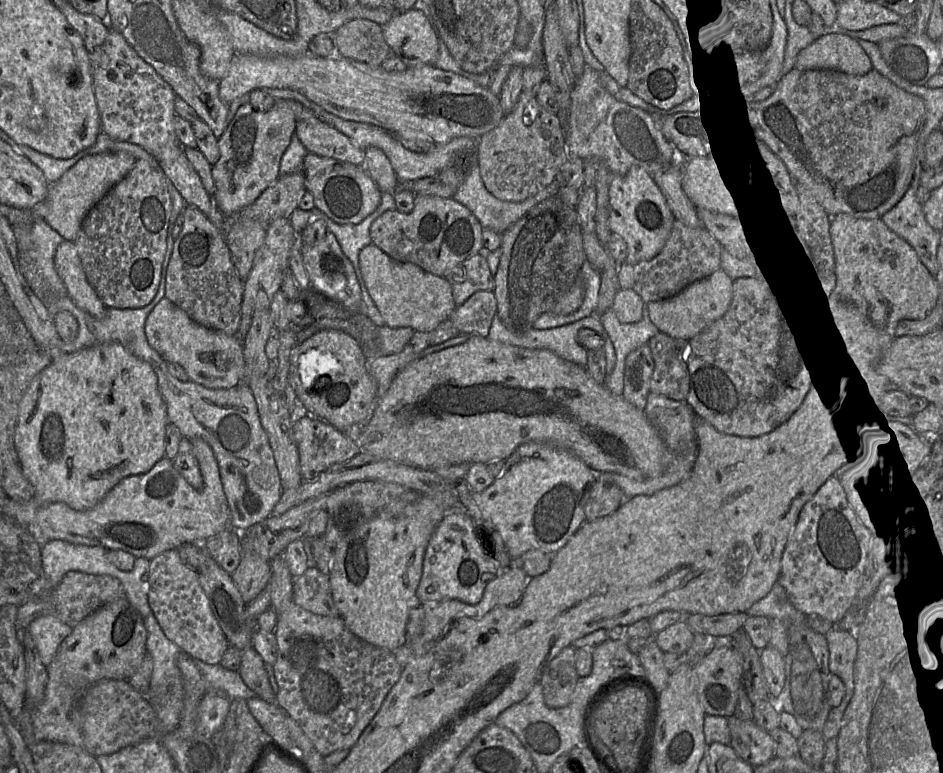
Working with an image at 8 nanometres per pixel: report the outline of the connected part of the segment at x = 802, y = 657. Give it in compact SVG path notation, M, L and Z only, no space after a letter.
M777 581L771 590L746 611L747 616L765 616L783 621L788 629L788 649L784 656L785 683L775 700L780 711L791 714L803 729L821 731L831 710L828 683L829 648L826 635L814 631L806 623L806 616L789 600L783 586Z

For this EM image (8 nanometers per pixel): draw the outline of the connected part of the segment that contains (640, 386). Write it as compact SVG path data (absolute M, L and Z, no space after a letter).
M648 343L636 348L626 357L621 395L642 410L646 406L647 396L650 393L653 368L654 360Z

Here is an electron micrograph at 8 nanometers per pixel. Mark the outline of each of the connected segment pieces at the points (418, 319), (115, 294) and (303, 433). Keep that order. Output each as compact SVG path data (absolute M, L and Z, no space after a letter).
M374 244L365 246L360 251L359 266L369 295L388 327L410 327L414 331L430 332L440 323L449 319L457 307L452 294L452 286L444 276L426 272L412 263L396 261Z
M136 160L130 172L89 210L74 240L86 278L107 308L142 308L155 297L161 279L172 210L171 181L154 160Z
M302 404L296 405L292 414L292 432L300 459L300 472L303 481L311 481L319 477L332 465L348 461L359 452L357 444L347 435L331 424L324 424L306 416Z

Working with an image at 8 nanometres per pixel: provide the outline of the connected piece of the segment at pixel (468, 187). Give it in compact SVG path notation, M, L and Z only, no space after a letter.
M478 163L470 169L464 182L458 188L456 193L453 195L453 199L466 208L468 208L475 218L479 221L480 225L484 229L491 229L501 235L510 226L516 223L523 215L525 215L531 208L533 208L538 203L553 197L558 196L559 183L553 181L549 186L544 188L542 191L521 202L508 202L495 198L486 189L482 178L480 176Z

